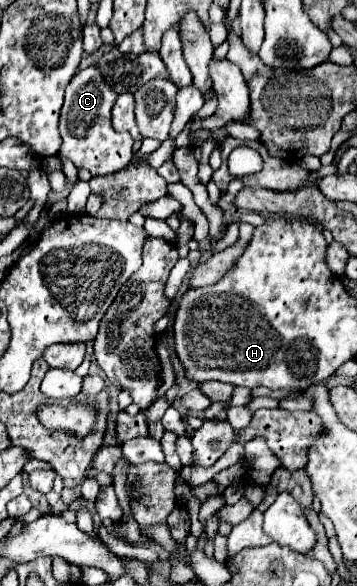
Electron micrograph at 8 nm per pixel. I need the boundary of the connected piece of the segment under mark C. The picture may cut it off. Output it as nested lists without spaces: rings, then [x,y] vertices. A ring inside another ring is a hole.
[[[95,65],[77,71],[77,75],[67,85],[65,103],[61,109],[61,159],[71,159],[77,169],[87,169],[91,175],[117,173],[129,164],[133,156],[134,140],[129,133],[117,132],[111,125],[111,107],[115,99],[117,93],[105,83],[101,71]]]

